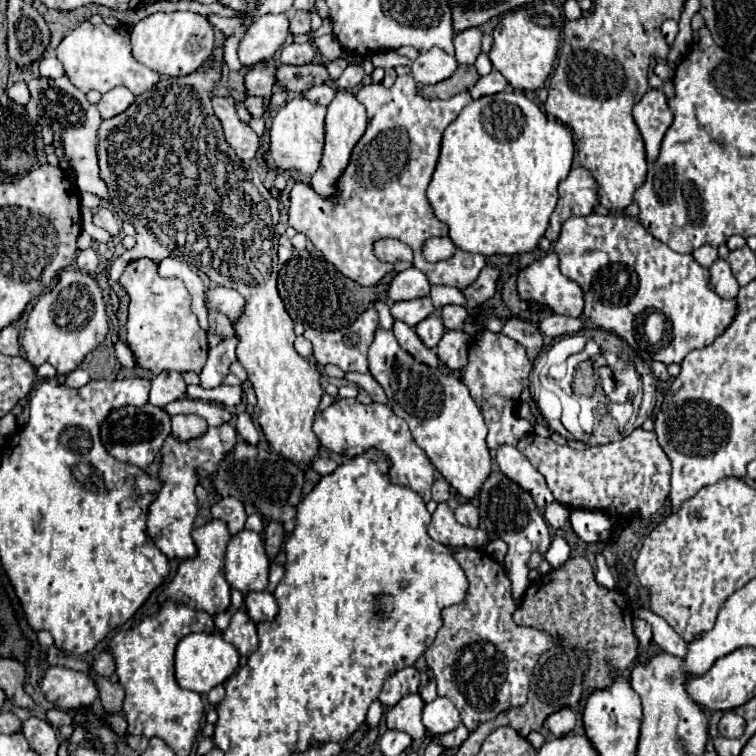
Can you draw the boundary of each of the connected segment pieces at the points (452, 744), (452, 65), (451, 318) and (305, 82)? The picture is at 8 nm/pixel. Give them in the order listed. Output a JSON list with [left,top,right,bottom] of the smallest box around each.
[[434,724,468,750],[410,48,458,86],[442,304,468,330],[276,64,328,92]]

